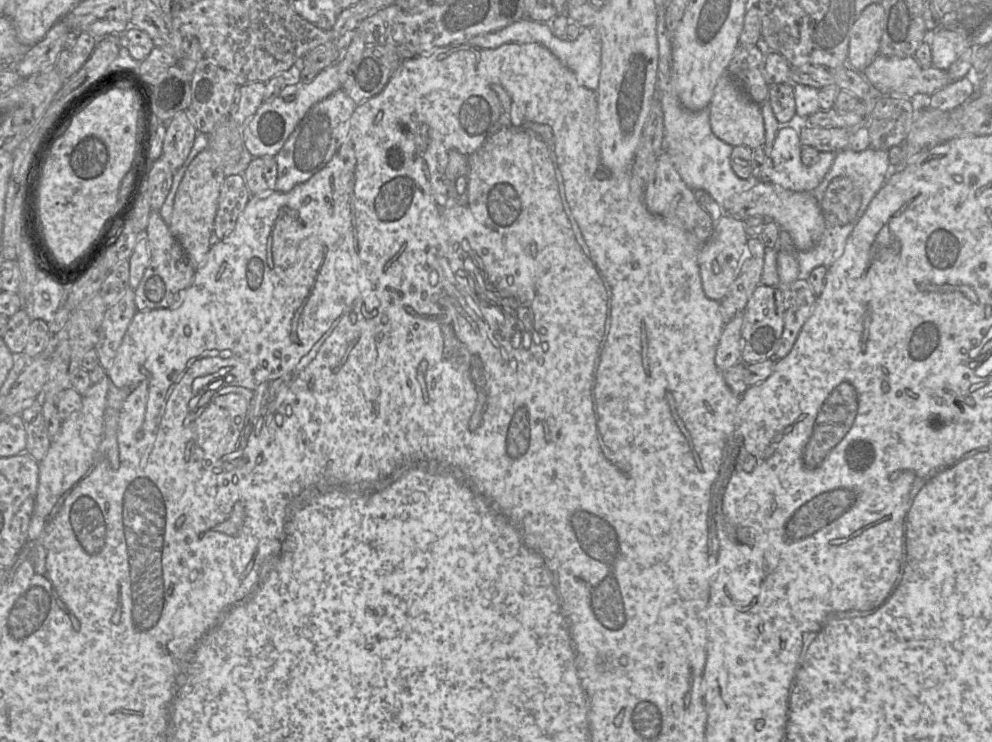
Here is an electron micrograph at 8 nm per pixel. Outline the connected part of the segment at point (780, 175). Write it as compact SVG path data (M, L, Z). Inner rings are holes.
M792 127L779 128L773 144L768 149L768 156L773 161L770 182L794 192L813 192L815 190L830 170L838 152L819 152L817 161L811 166L805 166L801 161L801 150L802 144L796 130Z

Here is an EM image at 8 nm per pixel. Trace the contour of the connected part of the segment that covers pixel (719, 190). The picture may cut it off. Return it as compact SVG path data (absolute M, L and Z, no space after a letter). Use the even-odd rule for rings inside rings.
M657 9L657 40L659 49L657 94L661 102L664 122L664 150L668 153L676 171L692 190L702 189L722 208L733 195L753 187L758 178L739 178L733 171L730 156L733 146L719 139L711 129L710 108L692 111L679 101L671 80L672 39L665 21L666 9Z

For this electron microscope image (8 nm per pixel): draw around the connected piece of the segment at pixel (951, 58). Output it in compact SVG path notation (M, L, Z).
M942 26L933 32L928 31L927 40L931 44L932 66L947 71L953 62L971 46L969 34L966 31Z

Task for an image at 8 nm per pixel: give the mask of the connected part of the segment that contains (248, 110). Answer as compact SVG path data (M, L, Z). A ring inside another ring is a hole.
M264 82L240 86L230 110L230 118L238 125L244 125L264 102L264 93Z

